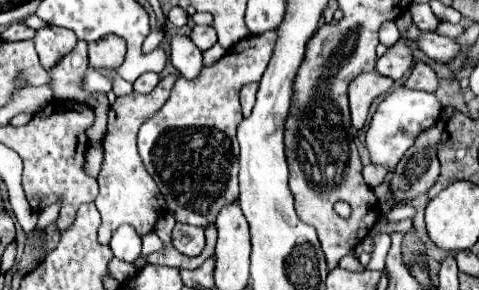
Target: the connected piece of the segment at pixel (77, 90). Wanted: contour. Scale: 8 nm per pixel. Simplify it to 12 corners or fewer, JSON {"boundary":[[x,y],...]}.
{"boundary":[[87,42],[51,68],[51,90],[59,100],[95,100],[97,118],[87,130],[89,144],[102,141],[109,100],[87,92]]}

